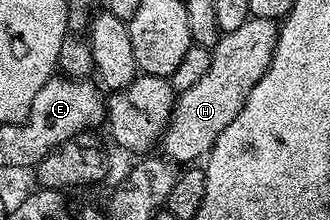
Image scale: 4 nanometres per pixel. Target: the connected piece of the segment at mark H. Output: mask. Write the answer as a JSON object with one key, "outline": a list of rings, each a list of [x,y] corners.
{"outline":[[[250,18],[238,30],[223,33],[212,49],[210,70],[190,90],[179,93],[172,116],[162,137],[163,155],[180,166],[188,166],[199,158],[207,157],[218,134],[238,118],[238,110],[246,106],[250,90],[258,86],[262,74],[270,66],[276,49],[277,21]]]}

